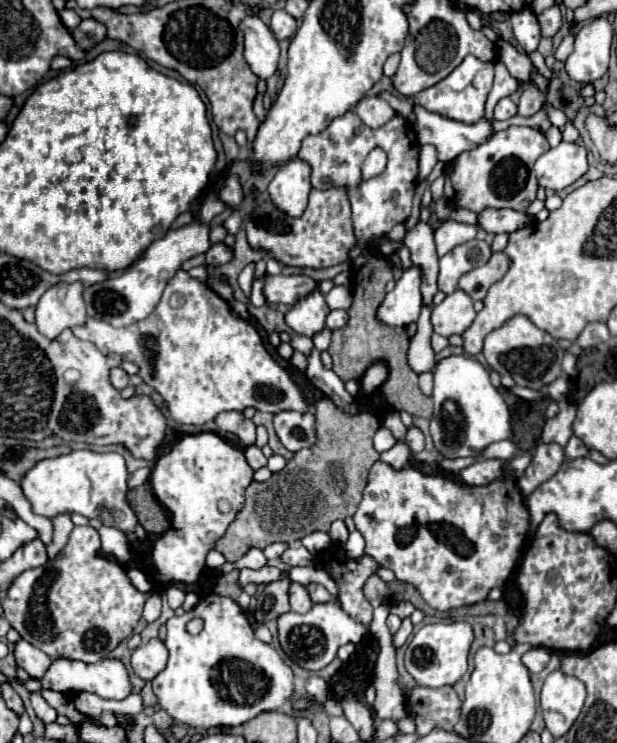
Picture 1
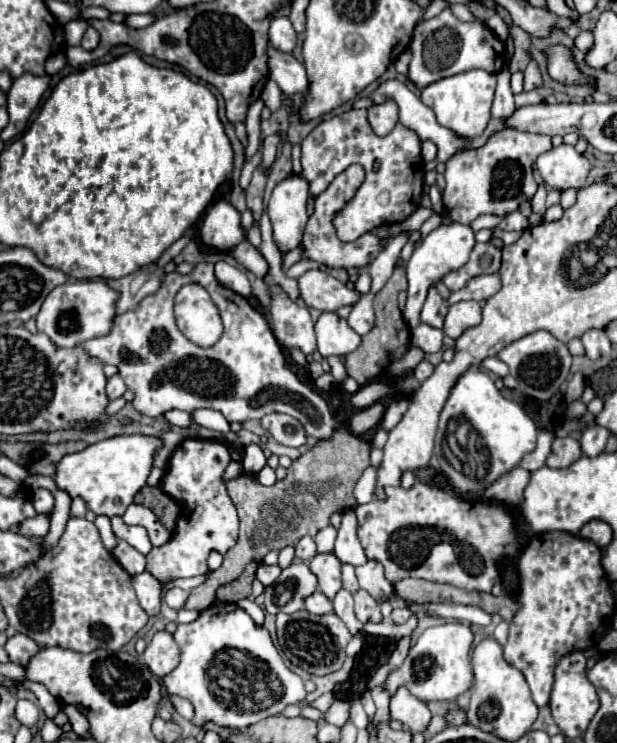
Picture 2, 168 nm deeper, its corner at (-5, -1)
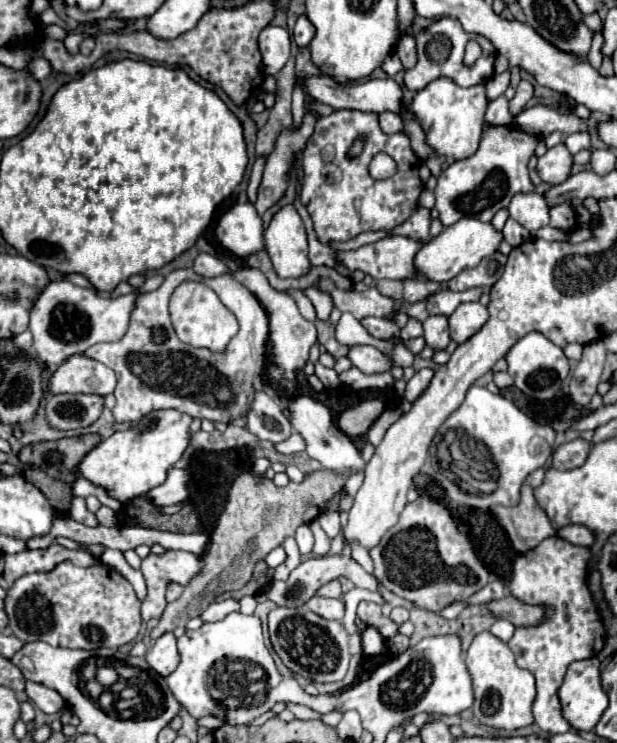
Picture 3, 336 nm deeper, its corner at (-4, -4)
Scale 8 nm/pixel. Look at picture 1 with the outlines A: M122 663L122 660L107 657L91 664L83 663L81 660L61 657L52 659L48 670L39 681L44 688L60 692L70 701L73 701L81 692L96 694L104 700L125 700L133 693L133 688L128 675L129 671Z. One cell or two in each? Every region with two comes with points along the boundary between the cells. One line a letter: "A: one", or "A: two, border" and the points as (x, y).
A: one

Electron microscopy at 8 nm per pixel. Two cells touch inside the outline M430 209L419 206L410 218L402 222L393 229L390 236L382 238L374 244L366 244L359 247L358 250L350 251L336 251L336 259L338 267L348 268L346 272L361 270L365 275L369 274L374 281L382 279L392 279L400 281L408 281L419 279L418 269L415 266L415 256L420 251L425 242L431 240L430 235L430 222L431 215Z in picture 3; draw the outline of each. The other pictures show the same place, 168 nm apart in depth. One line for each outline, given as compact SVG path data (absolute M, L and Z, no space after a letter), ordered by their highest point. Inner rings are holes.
M419 206L418 209L410 215L410 218L393 229L392 234L412 238L413 240L421 240L422 242L430 241L430 211L428 208Z
M390 234L390 236L382 238L374 244L359 247L358 250L336 251L335 256L338 267L344 269L343 266L346 266L348 273L361 270L365 275L369 274L374 278L375 282L382 279L408 281L419 279L418 269L415 266L415 256L424 245L425 242L421 240Z

